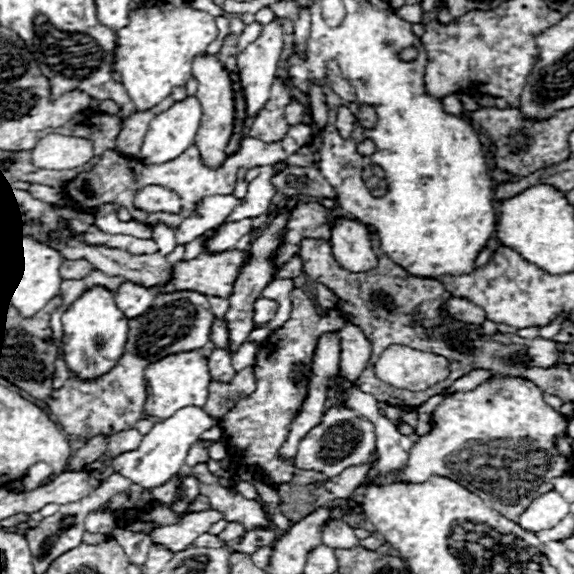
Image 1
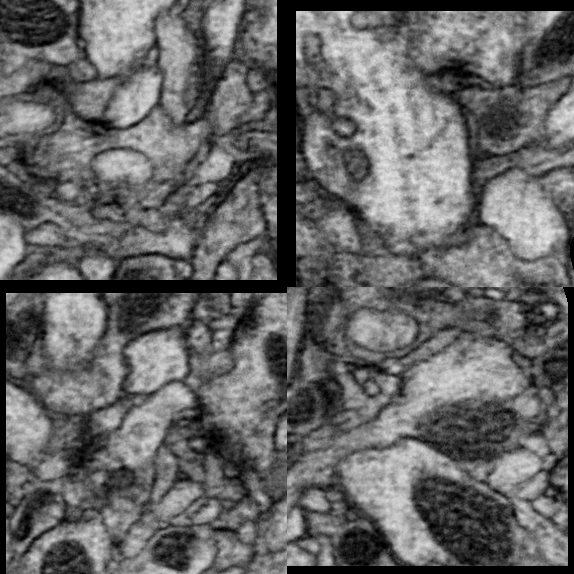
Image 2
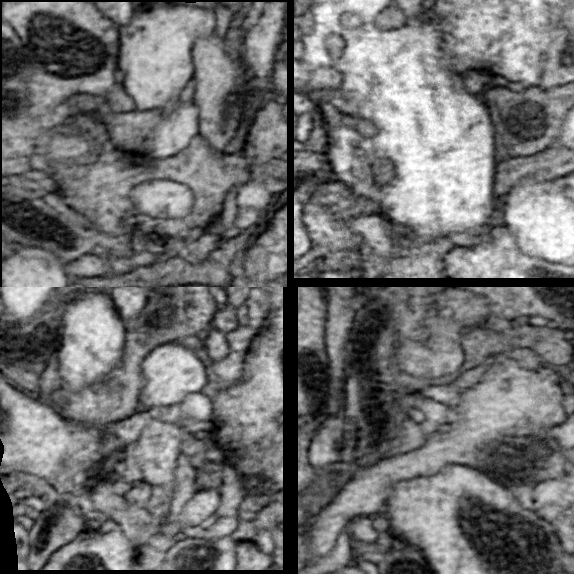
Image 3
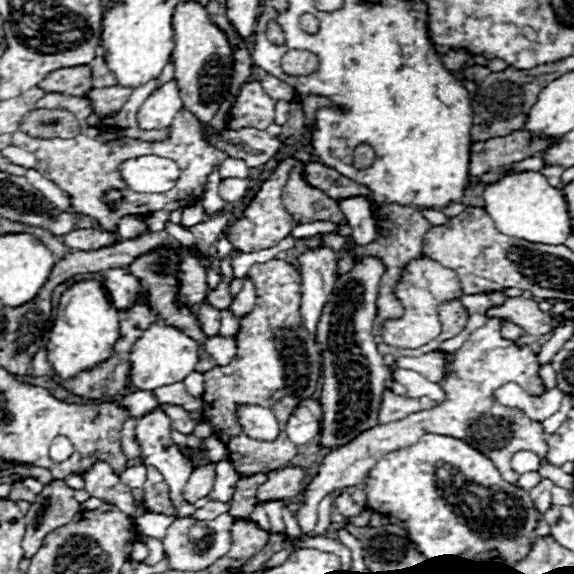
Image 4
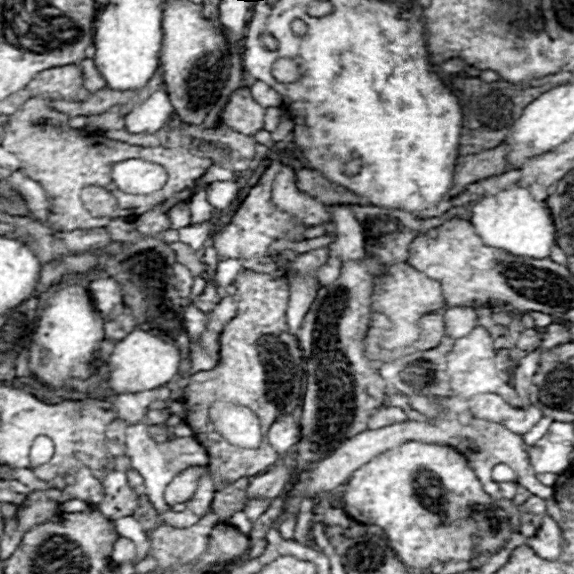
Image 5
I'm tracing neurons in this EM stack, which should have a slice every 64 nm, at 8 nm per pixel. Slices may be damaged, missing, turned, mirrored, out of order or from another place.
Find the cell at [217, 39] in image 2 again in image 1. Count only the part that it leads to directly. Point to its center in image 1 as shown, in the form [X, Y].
[258, 64]

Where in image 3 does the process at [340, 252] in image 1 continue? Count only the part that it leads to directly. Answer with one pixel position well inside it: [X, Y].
[372, 229]

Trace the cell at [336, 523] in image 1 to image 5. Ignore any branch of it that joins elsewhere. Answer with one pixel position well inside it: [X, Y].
[335, 517]

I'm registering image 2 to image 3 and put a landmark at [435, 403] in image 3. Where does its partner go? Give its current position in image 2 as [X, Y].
[390, 375]

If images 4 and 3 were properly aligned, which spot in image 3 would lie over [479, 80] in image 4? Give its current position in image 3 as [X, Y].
[502, 101]

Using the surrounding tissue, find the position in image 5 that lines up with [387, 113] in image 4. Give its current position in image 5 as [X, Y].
[376, 121]

